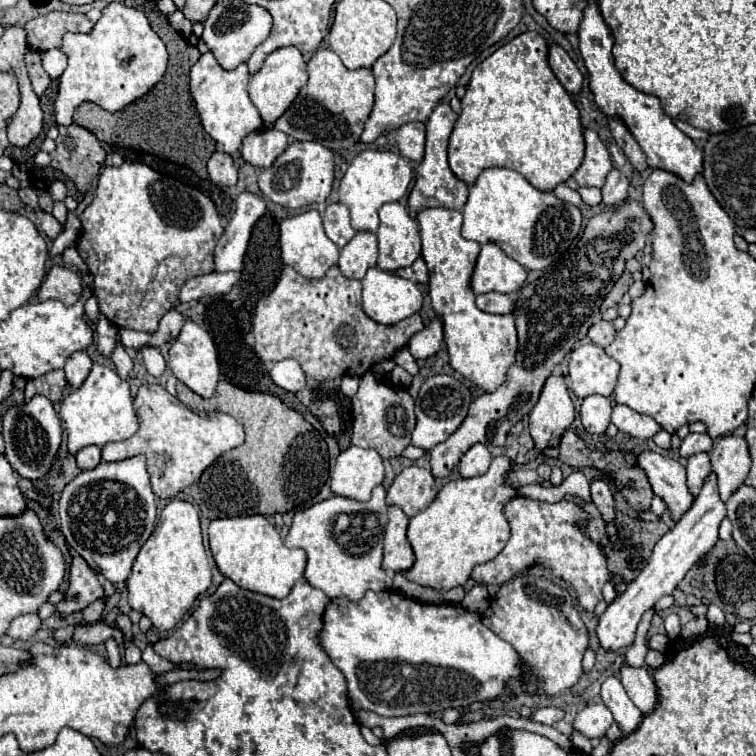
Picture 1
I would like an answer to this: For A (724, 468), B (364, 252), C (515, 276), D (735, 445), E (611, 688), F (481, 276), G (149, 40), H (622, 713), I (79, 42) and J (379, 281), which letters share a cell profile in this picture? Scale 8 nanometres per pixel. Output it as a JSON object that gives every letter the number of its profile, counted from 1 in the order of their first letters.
{"A":1,"B":2,"C":3,"D":1,"E":4,"F":3,"G":5,"H":4,"I":5,"J":6}

